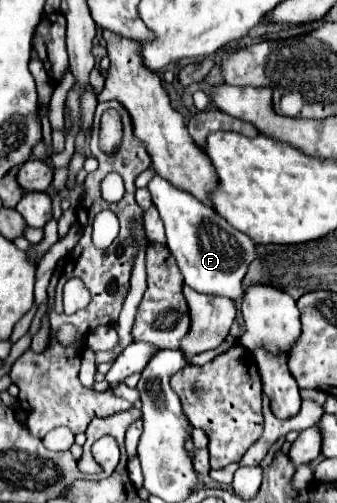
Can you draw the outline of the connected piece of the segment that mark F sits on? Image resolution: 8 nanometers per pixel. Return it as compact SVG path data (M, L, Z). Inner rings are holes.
M154 174L150 178L148 190L166 228L166 246L176 258L184 282L196 292L228 296L230 300L238 302L244 296L242 282L248 272L248 266L256 258L254 240L232 228L212 206L206 206L192 194L172 186L160 174Z

